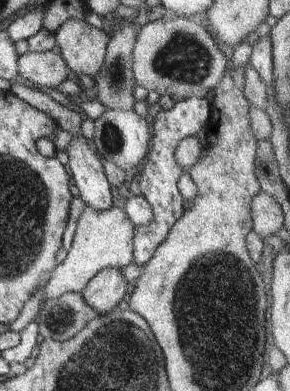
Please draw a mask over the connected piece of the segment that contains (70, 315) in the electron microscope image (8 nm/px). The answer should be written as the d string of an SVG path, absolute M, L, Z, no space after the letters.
M70 292L56 299L43 300L36 321L42 339L58 342L72 339L85 325L99 314L84 301L82 293Z

